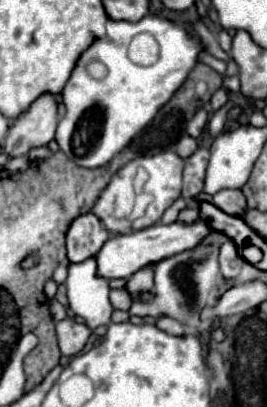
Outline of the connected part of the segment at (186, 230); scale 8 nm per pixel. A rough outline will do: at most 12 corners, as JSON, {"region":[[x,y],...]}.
{"region":[[175,221],[107,239],[97,275],[141,267],[197,247],[211,229]]}

